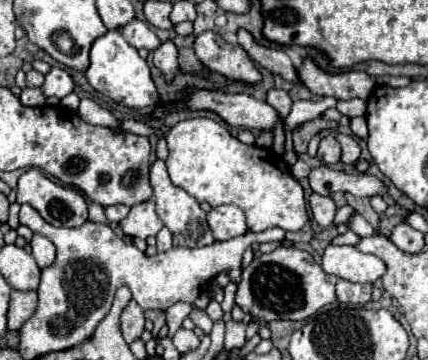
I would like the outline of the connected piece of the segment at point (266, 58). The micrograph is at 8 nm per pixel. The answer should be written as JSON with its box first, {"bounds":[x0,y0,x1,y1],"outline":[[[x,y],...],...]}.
{"bounds":[238,30,302,84],"outline":[[[238,30],[238,44],[250,54],[250,58],[260,64],[262,68],[270,70],[272,74],[280,74],[286,82],[294,82],[294,84],[302,84],[298,78],[298,70],[294,68],[292,60],[284,54],[284,50],[276,50],[276,48],[268,48],[262,46],[258,42],[254,42],[254,38],[246,32],[246,30]]]}

